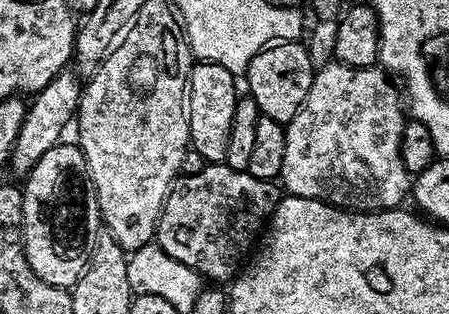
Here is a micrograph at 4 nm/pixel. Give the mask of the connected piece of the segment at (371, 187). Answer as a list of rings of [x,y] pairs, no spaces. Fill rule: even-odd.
[[[337,60],[330,61],[330,63],[328,63],[323,70],[319,70],[317,71],[317,73],[315,73],[314,79],[312,80],[312,88],[308,92],[308,96],[306,97],[306,104],[300,108],[300,112],[296,112],[296,116],[294,117],[294,119],[292,119],[292,121],[285,123],[286,143],[284,144],[284,168],[282,169],[282,173],[280,175],[280,182],[284,187],[284,190],[284,185],[286,185],[285,193],[287,195],[293,196],[295,198],[311,198],[312,200],[320,200],[321,202],[327,202],[327,204],[330,206],[341,206],[344,210],[352,210],[355,212],[369,212],[371,210],[393,210],[395,208],[401,207],[403,203],[405,203],[402,202],[405,200],[405,198],[407,201],[408,195],[412,190],[412,176],[404,168],[404,160],[400,156],[400,144],[402,143],[402,130],[405,129],[408,121],[408,114],[406,115],[405,112],[402,111],[402,98],[400,95],[398,95],[397,88],[394,87],[393,84],[385,78],[385,76],[387,77],[387,75],[385,73],[382,73],[383,75],[370,73],[374,72],[367,72],[366,70],[355,70],[353,66],[346,66],[345,64]]]

